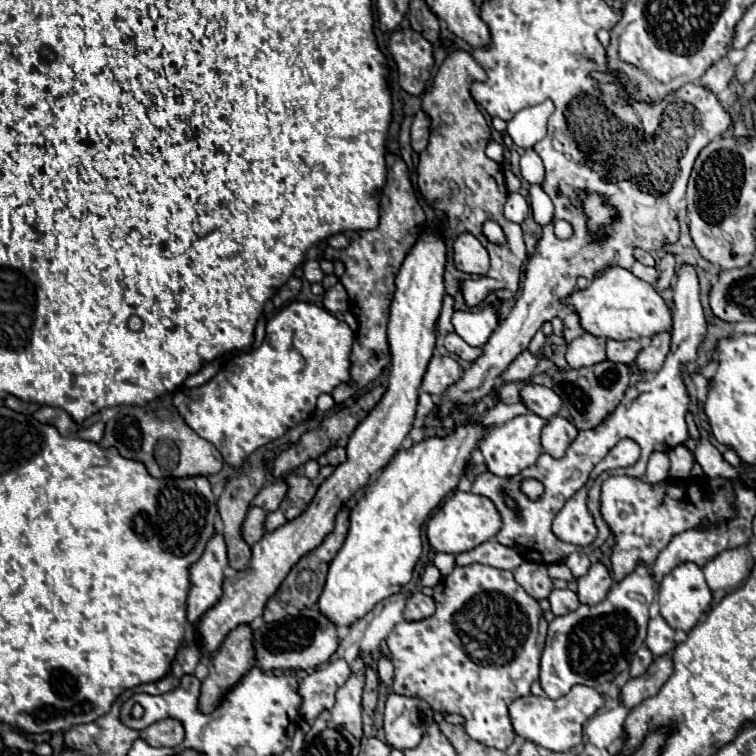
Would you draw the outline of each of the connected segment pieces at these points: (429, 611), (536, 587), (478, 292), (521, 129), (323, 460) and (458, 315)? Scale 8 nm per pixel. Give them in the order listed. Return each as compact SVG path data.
M413 593L407 599L407 607L403 611L403 617L407 621L421 621L435 613L435 601L423 593Z
M525 561L521 563L515 571L515 581L529 593L533 595L537 601L547 599L551 589L553 589L553 581L547 575L547 565L545 563L533 563L533 561Z
M489 277L461 281L461 293L463 293L463 299L469 307L479 305L481 301L485 301L485 297L491 291L497 291L497 289L501 289L501 283L497 283L495 279L489 279Z
M541 103L537 107L527 107L519 111L511 121L507 121L507 133L513 143L521 149L533 147L545 137L547 117L553 111L553 103Z
M331 447L329 451L325 451L325 453L317 459L317 463L319 463L319 465L333 465L333 467L337 467L337 465L341 465L345 459L347 459L347 453L345 453L343 447Z
M485 307L481 311L455 311L455 333L473 347L483 347L497 327L497 307Z

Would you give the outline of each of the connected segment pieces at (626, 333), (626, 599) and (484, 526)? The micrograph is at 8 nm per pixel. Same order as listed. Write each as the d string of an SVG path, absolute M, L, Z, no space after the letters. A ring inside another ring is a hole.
M609 267L609 271L605 271L603 277L593 279L585 291L573 291L567 303L579 313L581 327L597 337L627 341L671 331L671 309L659 291L623 267Z
M639 565L637 571L629 573L623 581L615 583L607 597L599 605L579 605L577 611L571 611L563 617L555 617L549 623L549 633L547 633L547 643L541 655L541 687L549 699L559 699L561 695L569 693L569 689L577 683L589 685L589 687L605 687L615 679L617 673L629 667L629 659L633 655L635 645L643 645L645 635L647 635L647 623L649 623L649 605L655 597L655 581L651 571L645 565Z
M455 491L445 499L445 503L439 507L439 511L429 519L427 539L435 551L457 555L463 551L471 551L473 547L493 539L499 533L499 529L501 529L501 515L495 509L491 499L487 499L483 495Z

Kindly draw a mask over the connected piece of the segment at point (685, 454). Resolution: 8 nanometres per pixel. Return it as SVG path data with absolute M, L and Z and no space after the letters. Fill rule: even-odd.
M677 445L673 451L669 451L669 459L671 459L669 477L687 479L691 475L691 469L693 469L693 453L691 453L691 449L687 449L685 445Z

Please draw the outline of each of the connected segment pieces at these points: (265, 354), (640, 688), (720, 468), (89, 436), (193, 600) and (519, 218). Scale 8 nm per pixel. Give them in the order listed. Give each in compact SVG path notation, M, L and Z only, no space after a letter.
M293 301L267 323L267 335L261 347L227 361L217 379L209 379L205 385L195 389L179 389L173 397L173 403L199 437L211 441L227 463L239 467L243 459L257 447L285 435L289 425L305 421L309 413L316 410L319 393L331 393L339 383L345 383L349 379L353 339L355 333L351 327L331 315L327 309L321 309L313 303Z
M663 655L653 661L649 671L637 679L629 679L621 689L621 703L627 709L637 707L641 701L657 695L657 691L665 685L669 675L673 673L673 661L669 655Z
M701 439L697 449L695 449L695 461L701 465L703 473L707 477L721 477L725 475L727 479L737 479L739 473L745 473L745 471L751 471L751 467L729 467L729 463L721 457L721 453L707 441L707 439Z
M97 421L97 423L93 423L91 427L77 431L77 435L79 435L81 439L87 439L87 441L95 441L95 443L99 443L99 441L101 441L101 435L103 435L103 429L105 429L105 423L103 423L103 421Z
M217 533L203 557L191 567L191 591L187 599L187 619L195 631L195 639L199 639L197 633L197 621L221 599L223 595L223 569L227 567L227 549L221 533Z
M509 193L505 203L505 219L513 223L523 223L523 219L529 215L529 203L519 193Z

